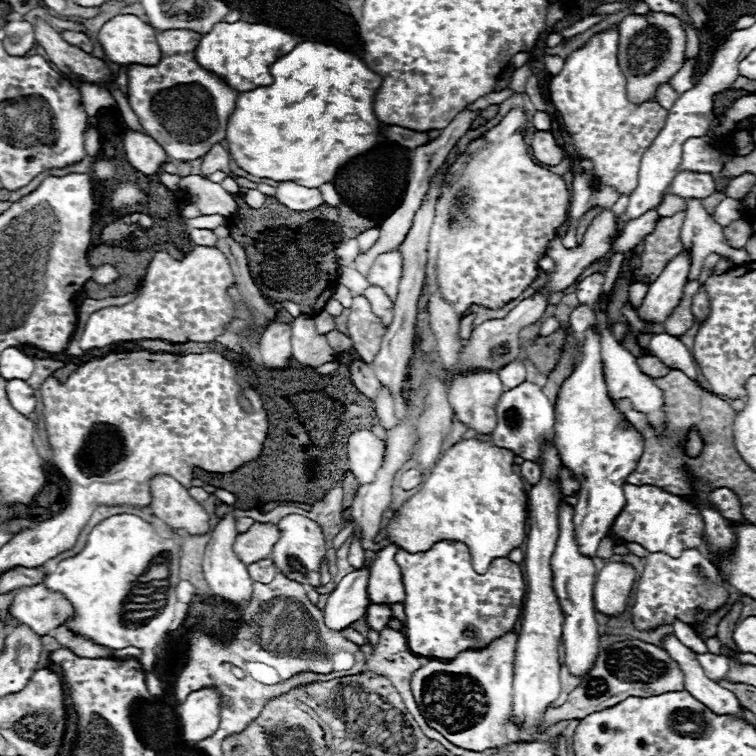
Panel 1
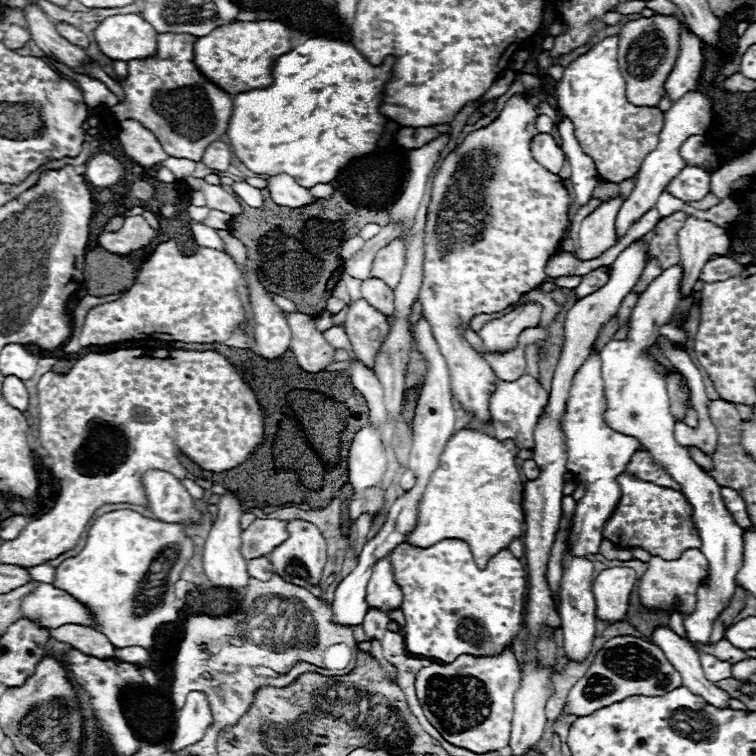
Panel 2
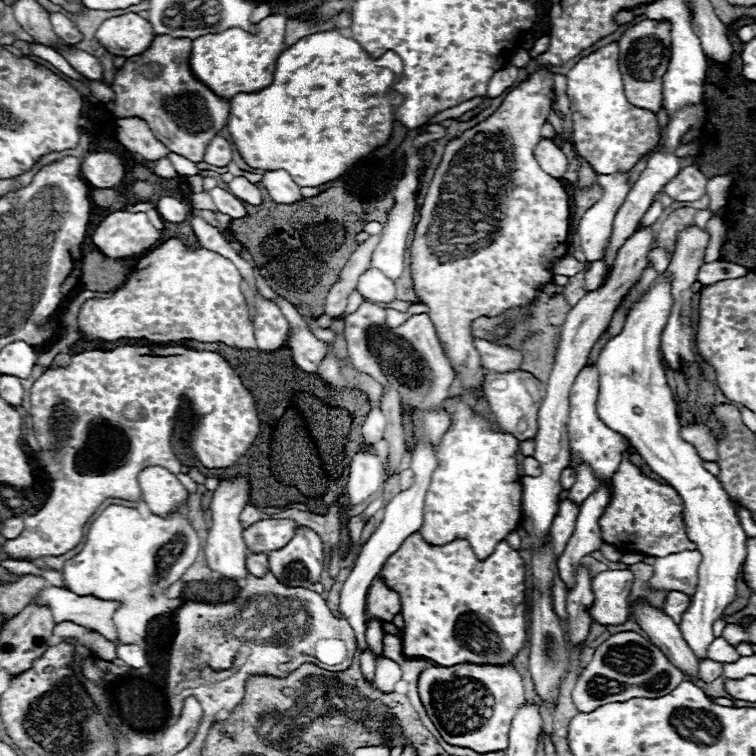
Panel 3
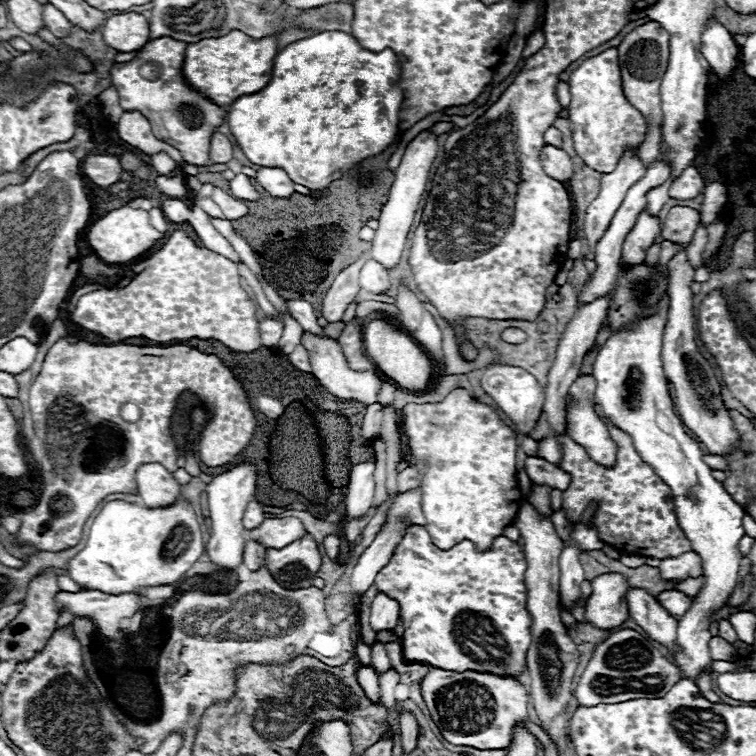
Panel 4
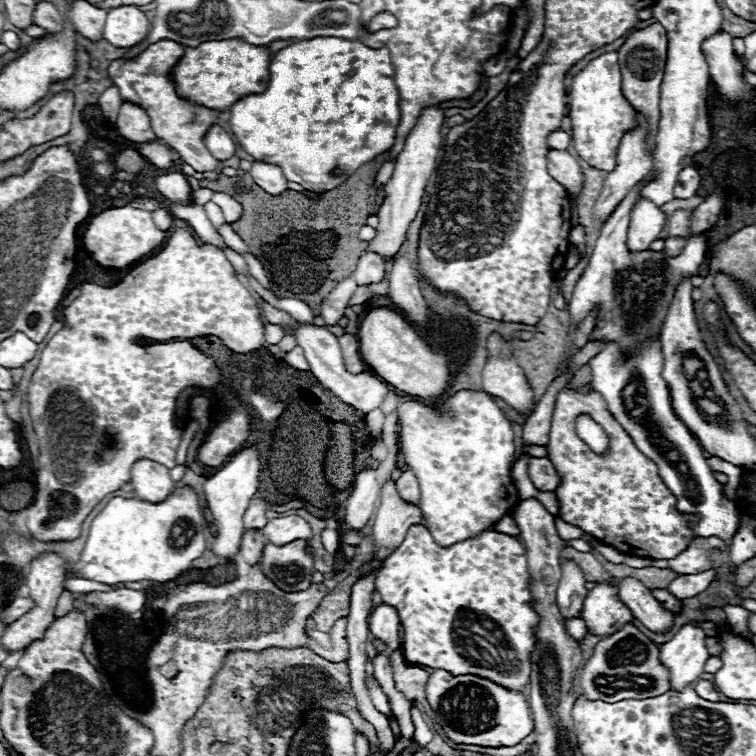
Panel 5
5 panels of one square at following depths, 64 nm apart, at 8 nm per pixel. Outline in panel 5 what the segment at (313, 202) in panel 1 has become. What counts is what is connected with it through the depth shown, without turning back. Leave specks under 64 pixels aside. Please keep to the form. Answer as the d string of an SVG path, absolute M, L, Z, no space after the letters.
M254 162L250 176L254 178L254 182L266 190L268 194L282 194L288 190L288 180L282 174L282 170L276 164L264 164L264 162Z

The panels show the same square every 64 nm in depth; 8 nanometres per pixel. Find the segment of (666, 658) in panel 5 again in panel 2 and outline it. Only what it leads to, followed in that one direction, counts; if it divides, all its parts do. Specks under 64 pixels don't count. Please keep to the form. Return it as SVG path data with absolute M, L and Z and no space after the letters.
M670 266L666 268L640 296L638 304L632 310L630 316L630 334L628 340L610 340L600 350L602 360L602 380L604 380L604 396L606 396L606 422L628 436L634 436L640 440L642 448L650 450L654 460L662 464L668 474L682 486L682 494L692 504L692 520L698 528L700 540L702 540L702 554L706 556L710 564L710 576L708 584L698 590L698 604L690 616L684 618L684 626L688 632L688 638L692 642L708 644L712 634L712 622L718 618L718 614L728 606L730 598L734 596L736 584L736 572L742 566L742 534L744 530L732 520L728 514L722 498L720 498L720 486L712 476L708 476L690 456L684 446L680 446L674 438L674 416L670 414L668 406L668 392L664 384L664 376L654 372L654 358L646 356L646 350L654 346L656 338L660 336L660 326L664 326L680 300L680 280L682 280L682 266Z

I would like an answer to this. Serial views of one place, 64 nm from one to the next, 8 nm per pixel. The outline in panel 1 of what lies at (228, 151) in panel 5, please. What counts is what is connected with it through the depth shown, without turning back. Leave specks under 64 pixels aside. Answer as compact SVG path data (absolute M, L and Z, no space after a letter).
M222 144L212 146L210 152L204 156L204 162L202 162L202 168L200 168L200 176L208 180L208 176L210 176L212 172L216 172L216 170L230 172L228 160L230 160L230 154L228 154L228 150L226 150Z

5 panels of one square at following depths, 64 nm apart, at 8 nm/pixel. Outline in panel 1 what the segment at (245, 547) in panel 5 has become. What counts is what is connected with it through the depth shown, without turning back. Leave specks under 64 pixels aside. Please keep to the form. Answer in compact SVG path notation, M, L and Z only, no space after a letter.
M264 558L262 562L254 562L248 566L248 572L250 572L250 578L254 582L262 582L262 584L268 584L274 580L276 576L276 566L270 558Z

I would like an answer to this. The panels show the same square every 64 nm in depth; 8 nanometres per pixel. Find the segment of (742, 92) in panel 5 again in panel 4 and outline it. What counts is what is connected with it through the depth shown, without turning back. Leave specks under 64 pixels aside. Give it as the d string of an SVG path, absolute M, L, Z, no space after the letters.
M712 18L702 32L702 56L718 76L730 80L730 74L736 68L738 46L732 34L716 18Z

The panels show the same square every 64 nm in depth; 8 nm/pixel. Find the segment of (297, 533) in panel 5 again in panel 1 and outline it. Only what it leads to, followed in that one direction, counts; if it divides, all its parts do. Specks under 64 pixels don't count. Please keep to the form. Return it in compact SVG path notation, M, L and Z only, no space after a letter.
M254 522L254 526L248 532L238 534L234 542L234 552L244 564L252 564L262 558L268 558L278 538L280 532L276 526Z

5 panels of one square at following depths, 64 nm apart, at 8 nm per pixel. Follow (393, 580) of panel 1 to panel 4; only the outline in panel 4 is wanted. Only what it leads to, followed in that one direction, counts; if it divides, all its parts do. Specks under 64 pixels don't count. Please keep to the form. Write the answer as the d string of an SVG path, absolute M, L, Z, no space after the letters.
M378 592L370 604L370 624L376 632L380 630L394 630L398 624L398 616L400 616L400 604Z

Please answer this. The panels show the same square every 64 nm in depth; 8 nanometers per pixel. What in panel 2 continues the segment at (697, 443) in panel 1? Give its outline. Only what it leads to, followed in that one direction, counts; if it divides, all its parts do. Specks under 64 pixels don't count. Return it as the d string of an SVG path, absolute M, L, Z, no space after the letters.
M694 446L689 447L689 453L694 461L705 470L712 470L713 462L709 456L706 456L700 449Z

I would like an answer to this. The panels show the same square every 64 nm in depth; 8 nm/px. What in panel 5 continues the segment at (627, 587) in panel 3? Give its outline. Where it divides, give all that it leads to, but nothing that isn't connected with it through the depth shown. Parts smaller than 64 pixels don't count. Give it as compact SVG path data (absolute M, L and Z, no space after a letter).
M602 580L596 582L596 586L588 592L580 618L586 622L592 634L604 636L618 632L634 616L630 608L624 606L622 600L618 598L618 586Z

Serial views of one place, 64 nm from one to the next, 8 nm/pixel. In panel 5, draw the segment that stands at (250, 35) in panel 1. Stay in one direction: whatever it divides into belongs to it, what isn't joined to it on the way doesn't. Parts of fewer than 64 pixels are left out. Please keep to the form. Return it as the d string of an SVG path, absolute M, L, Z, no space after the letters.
M242 38L230 40L210 40L202 42L196 48L186 48L184 56L172 70L178 96L208 106L212 110L226 110L238 98L260 94L270 80L270 48L254 46Z

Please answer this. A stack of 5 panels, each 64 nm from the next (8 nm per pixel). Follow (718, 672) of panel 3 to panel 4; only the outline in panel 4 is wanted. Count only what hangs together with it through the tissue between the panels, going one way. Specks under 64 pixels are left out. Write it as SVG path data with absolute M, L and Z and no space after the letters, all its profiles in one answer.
M706 666L702 672L700 672L700 676L698 676L698 680L696 680L696 684L698 684L698 688L700 688L700 692L704 694L704 697L711 702L714 703L722 703L720 697L718 697L710 686L712 686L712 670Z

